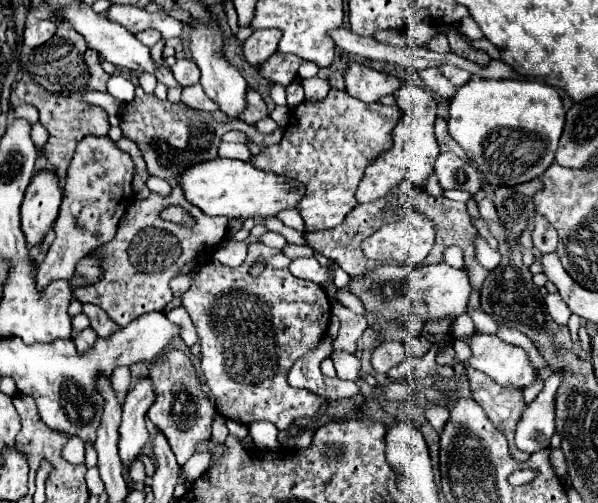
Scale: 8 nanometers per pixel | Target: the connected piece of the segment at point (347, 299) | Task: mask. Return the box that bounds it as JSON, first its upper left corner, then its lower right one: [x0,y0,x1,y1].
[337,292,369,315]

